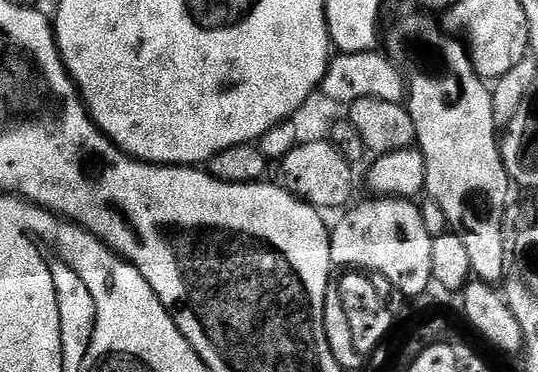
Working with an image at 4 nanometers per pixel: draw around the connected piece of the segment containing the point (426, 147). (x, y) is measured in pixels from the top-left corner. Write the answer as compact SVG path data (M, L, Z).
M403 16L391 29L387 32L387 50L385 56L388 61L405 77L405 109L411 118L413 130L415 131L414 143L417 145L419 152L423 155L425 164L425 196L430 203L437 205L445 214L450 231L461 240L465 250L469 254L469 262L471 263L471 271L476 281L482 282L488 286L495 286L499 279L502 281L503 276L503 207L507 204L507 196L503 191L509 188L507 173L503 170L503 157L501 155L501 144L497 139L497 125L493 118L493 106L491 105L491 93L488 85L472 74L466 67L464 69L455 60L447 60L438 68L437 65L442 62L443 56L439 52L434 52L431 48L415 49L411 44L439 44L445 40L444 33L441 31L440 25L435 24L427 16Z

